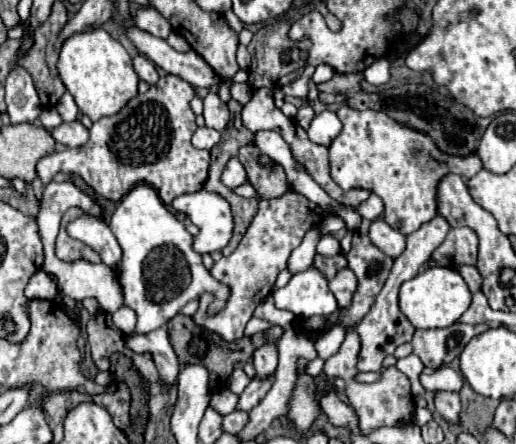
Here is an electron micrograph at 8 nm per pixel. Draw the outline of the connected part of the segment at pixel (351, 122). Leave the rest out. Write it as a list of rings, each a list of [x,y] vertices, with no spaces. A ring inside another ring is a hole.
[[[344,103],[336,115],[344,129],[330,145],[332,179],[346,191],[360,187],[380,195],[386,207],[384,221],[404,235],[414,233],[420,225],[436,217],[436,185],[440,177],[458,173],[468,181],[482,169],[478,155],[446,155],[438,151],[436,143],[426,133],[400,125],[382,111],[356,111]]]

